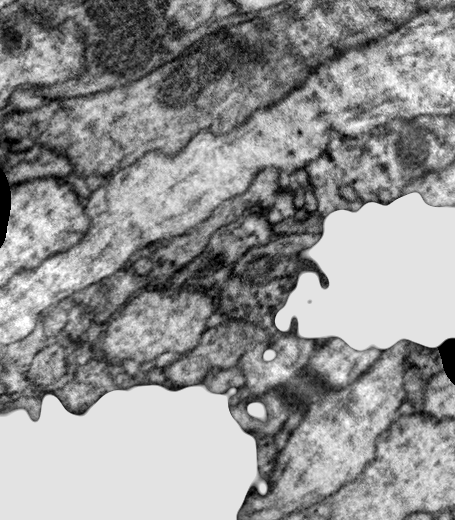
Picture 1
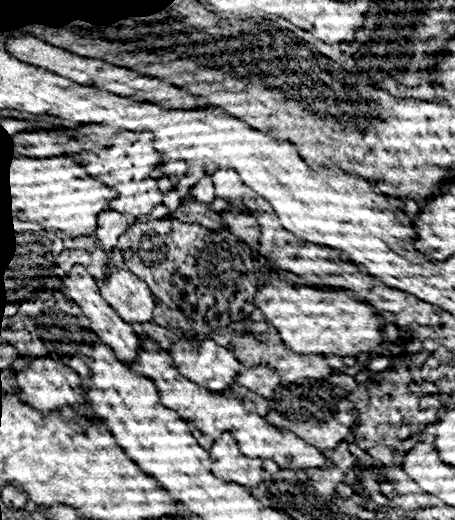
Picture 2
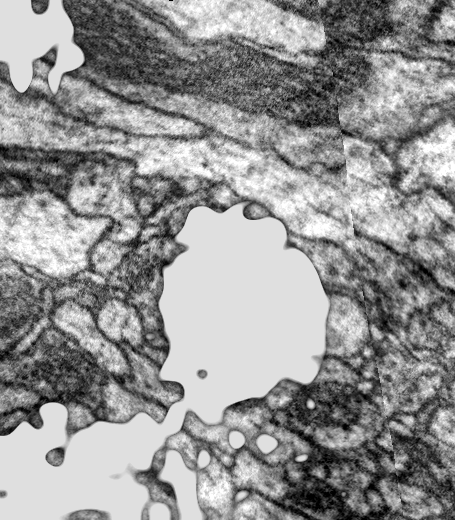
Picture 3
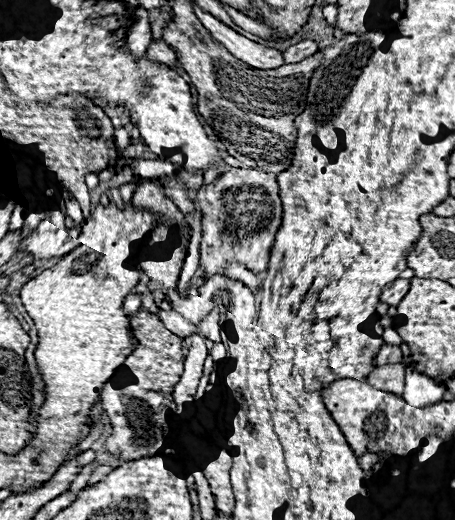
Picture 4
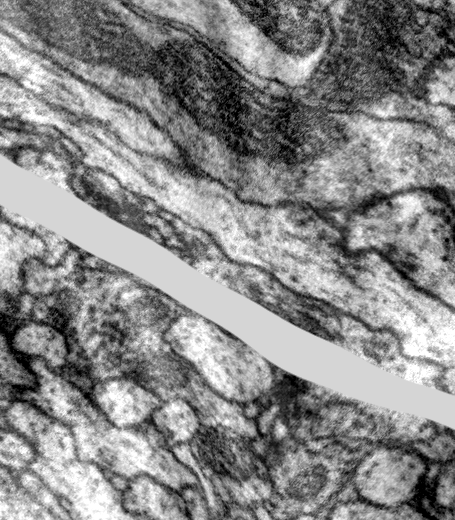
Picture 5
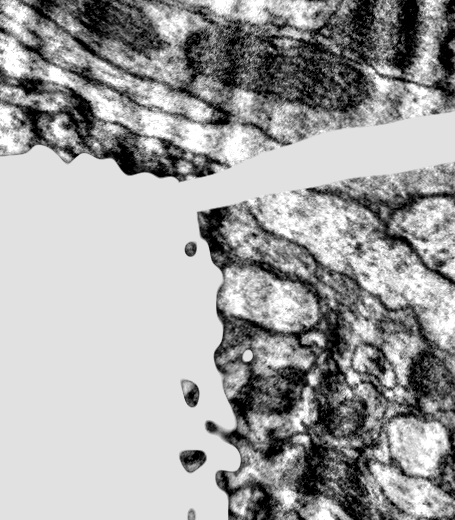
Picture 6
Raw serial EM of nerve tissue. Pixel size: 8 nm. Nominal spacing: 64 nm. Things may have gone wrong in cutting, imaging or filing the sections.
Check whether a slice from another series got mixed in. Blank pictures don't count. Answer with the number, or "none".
4

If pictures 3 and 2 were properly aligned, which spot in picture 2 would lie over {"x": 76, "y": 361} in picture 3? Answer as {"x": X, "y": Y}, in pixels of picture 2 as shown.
{"x": 69, "y": 322}

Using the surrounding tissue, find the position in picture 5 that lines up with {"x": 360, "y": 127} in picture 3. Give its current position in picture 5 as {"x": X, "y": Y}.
{"x": 298, "y": 193}

